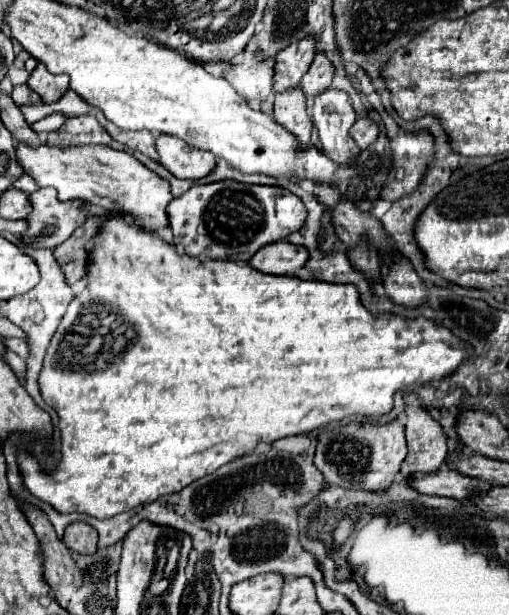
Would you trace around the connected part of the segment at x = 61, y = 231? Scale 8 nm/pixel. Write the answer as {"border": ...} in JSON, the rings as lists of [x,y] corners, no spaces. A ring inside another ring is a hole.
{"border":[[[43,187],[37,189],[35,193],[29,195],[29,201],[33,205],[33,213],[27,217],[29,221],[29,229],[23,235],[23,241],[33,245],[33,247],[57,247],[59,243],[63,243],[77,227],[81,227],[91,211],[91,205],[81,201],[81,199],[73,199],[73,201],[61,201],[57,197],[57,193],[53,191],[53,187]]]}

